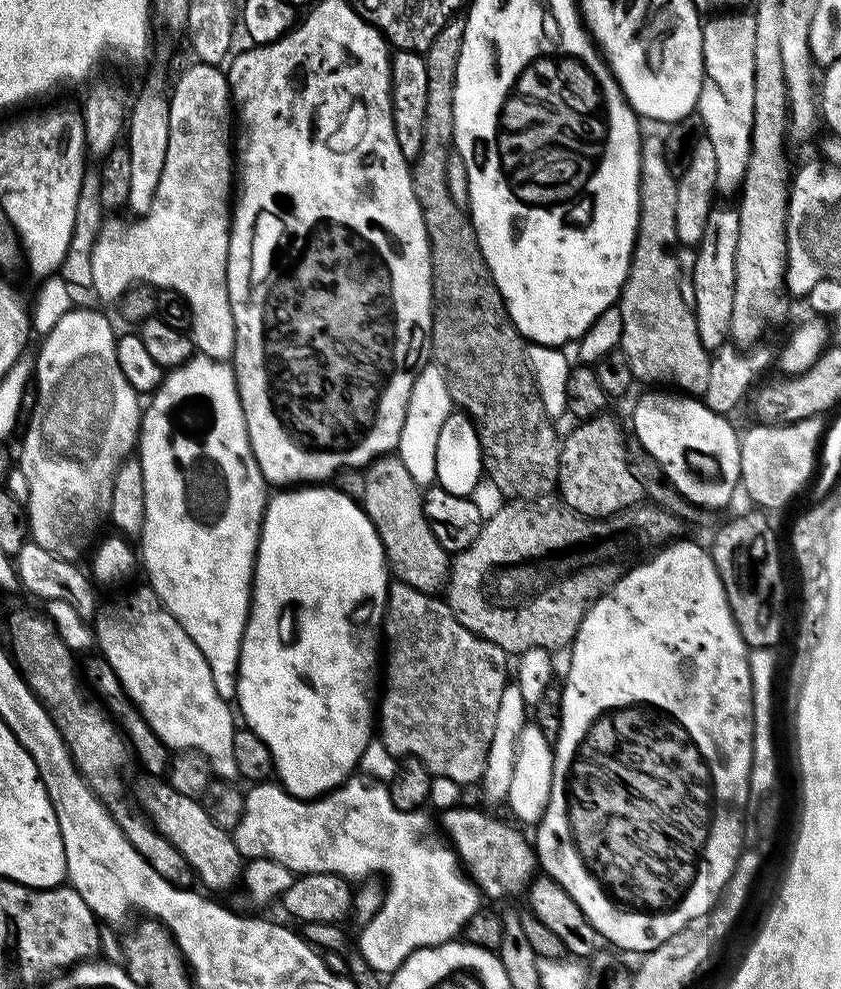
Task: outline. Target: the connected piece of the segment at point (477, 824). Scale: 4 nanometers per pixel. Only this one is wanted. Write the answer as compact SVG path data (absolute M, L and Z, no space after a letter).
M462 807L443 809L439 813L440 824L448 835L447 843L459 856L460 863L481 893L500 900L515 888L527 889L538 872L538 857L533 841L529 837L527 840L515 823L507 824L480 808Z

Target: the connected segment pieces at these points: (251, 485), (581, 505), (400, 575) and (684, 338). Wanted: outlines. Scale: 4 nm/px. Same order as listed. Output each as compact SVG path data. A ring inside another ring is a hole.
M193 355L181 368L171 369L165 375L161 385L151 393L149 402L142 412L140 421L140 438L138 441L138 458L142 462L142 478L146 478L146 518L144 529L138 537L138 552L142 557L142 568L148 571L150 587L169 610L170 614L185 628L185 632L194 640L205 654L213 671L214 684L225 698L236 695L236 678L240 671L240 647L244 637L244 627L248 625L248 610L252 607L252 574L256 571L256 547L260 544L260 523L264 521L264 509L270 499L264 475L260 473L258 462L252 453L248 427L244 421L244 408L240 405L240 395L236 389L236 377L227 363L212 360L209 356ZM210 395L220 398L214 403ZM220 411L220 423L216 424L214 412Z
M601 414L593 420L577 423L577 428L569 436L565 435L562 440L558 492L559 495L564 495L563 503L571 511L582 516L613 516L616 512L637 507L646 496L646 486L644 490L643 482L632 473L632 464L628 461L628 448L624 445L624 432L620 429L619 422L608 415Z
M396 456L373 461L364 477L362 506L383 542L391 573L401 583L415 588L441 589L447 583L452 560L443 541L431 530L421 487L414 482L405 464Z
M652 240L648 252L633 255L628 280L620 291L618 307L622 314L622 338L619 351L626 354L636 380L649 380L652 386L671 386L684 394L703 397L710 386L712 356L702 342L693 306L682 298L675 267L667 268L664 244Z

